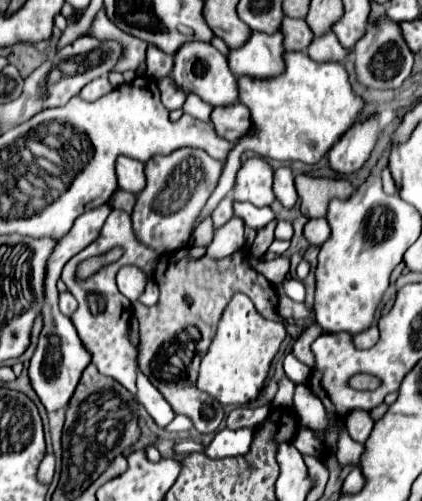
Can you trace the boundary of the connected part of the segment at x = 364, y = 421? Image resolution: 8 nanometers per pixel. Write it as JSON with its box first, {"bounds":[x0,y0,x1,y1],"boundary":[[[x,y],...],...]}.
{"bounds":[347,410,373,444],"boundary":[[[355,410],[355,412],[349,416],[347,422],[349,422],[349,424],[347,424],[347,432],[349,432],[349,436],[351,436],[355,442],[365,444],[369,432],[373,430],[373,420],[371,420],[369,412]]]}

